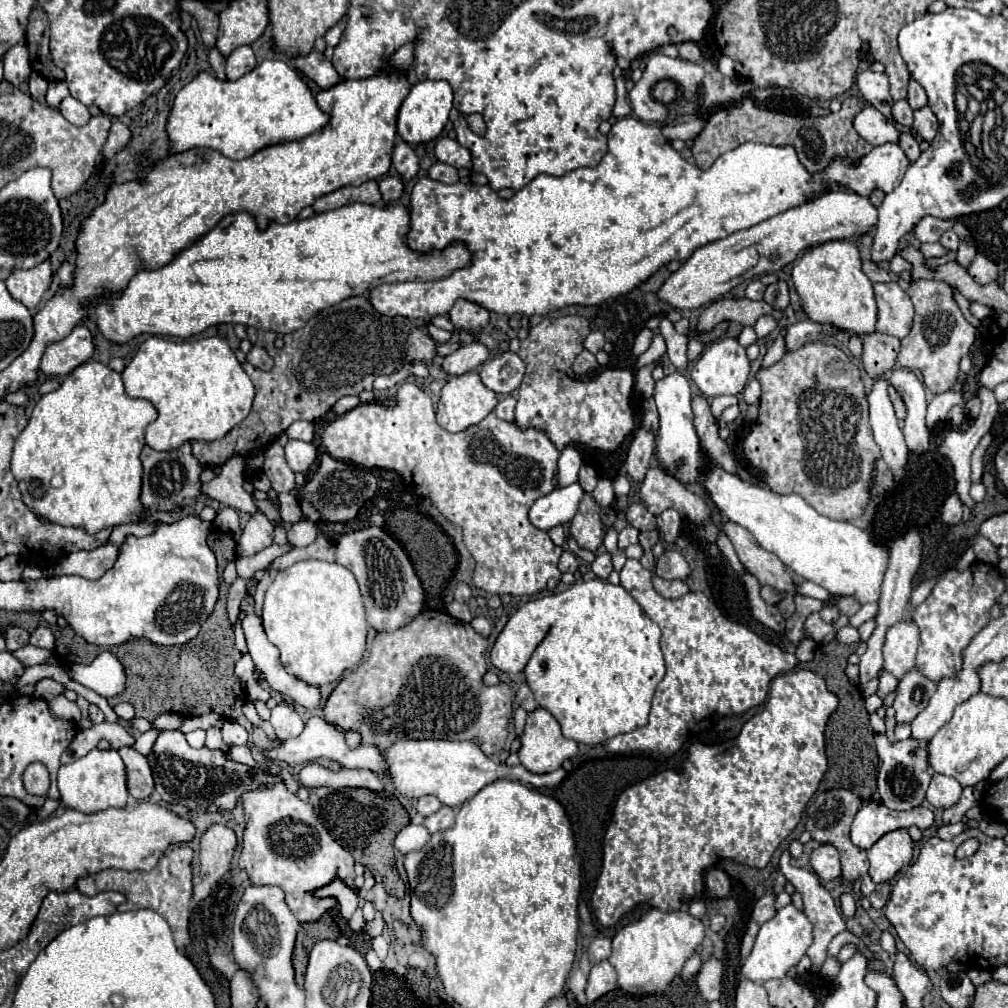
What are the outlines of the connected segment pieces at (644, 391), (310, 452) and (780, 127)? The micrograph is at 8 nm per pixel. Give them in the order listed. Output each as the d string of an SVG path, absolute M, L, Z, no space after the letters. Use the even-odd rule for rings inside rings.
M658 358L656 362L652 362L652 364L648 364L648 366L638 368L638 372L636 372L636 390L638 390L644 398L650 398L650 396L654 394L654 382L650 382L650 376L652 376L652 370L654 370L656 366L660 366L660 364L662 364L662 358Z
M288 440L286 444L286 462L294 472L306 474L310 470L310 466L314 464L318 452L314 448L314 444L310 442L302 442L302 440Z
M746 96L738 104L718 108L704 124L704 130L694 138L692 142L692 156L696 160L696 166L706 170L712 166L712 162L736 146L744 142L764 142L772 146L792 146L800 158L800 164L810 172L816 174L820 170L826 170L836 158L852 158L860 160L864 154L872 152L872 144L862 140L858 132L854 130L852 122L856 114L864 110L864 102L856 96L850 96L842 102L840 112L818 116L818 118L800 118L800 116L788 116L782 112L762 110L754 104L752 96Z

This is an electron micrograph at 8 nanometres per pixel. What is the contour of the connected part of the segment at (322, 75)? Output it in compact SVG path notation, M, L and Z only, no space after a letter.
M312 50L308 56L296 56L294 66L312 82L316 82L320 88L330 88L340 80L330 60L326 60L324 54L318 50Z

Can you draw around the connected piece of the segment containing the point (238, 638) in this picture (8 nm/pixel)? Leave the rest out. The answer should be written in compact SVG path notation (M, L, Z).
M240 612L237 618L237 621L234 625L234 635L235 635L235 646L242 652L242 654L245 654L247 652L246 648L246 641L245 641L245 636L243 633L243 629L241 626L241 621L244 617L244 613Z

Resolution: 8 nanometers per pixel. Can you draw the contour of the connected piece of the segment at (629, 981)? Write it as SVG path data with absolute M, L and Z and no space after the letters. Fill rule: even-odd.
M650 910L638 922L624 926L612 938L612 956L608 958L618 974L618 986L628 994L662 994L680 974L686 960L704 940L704 926L688 912Z

